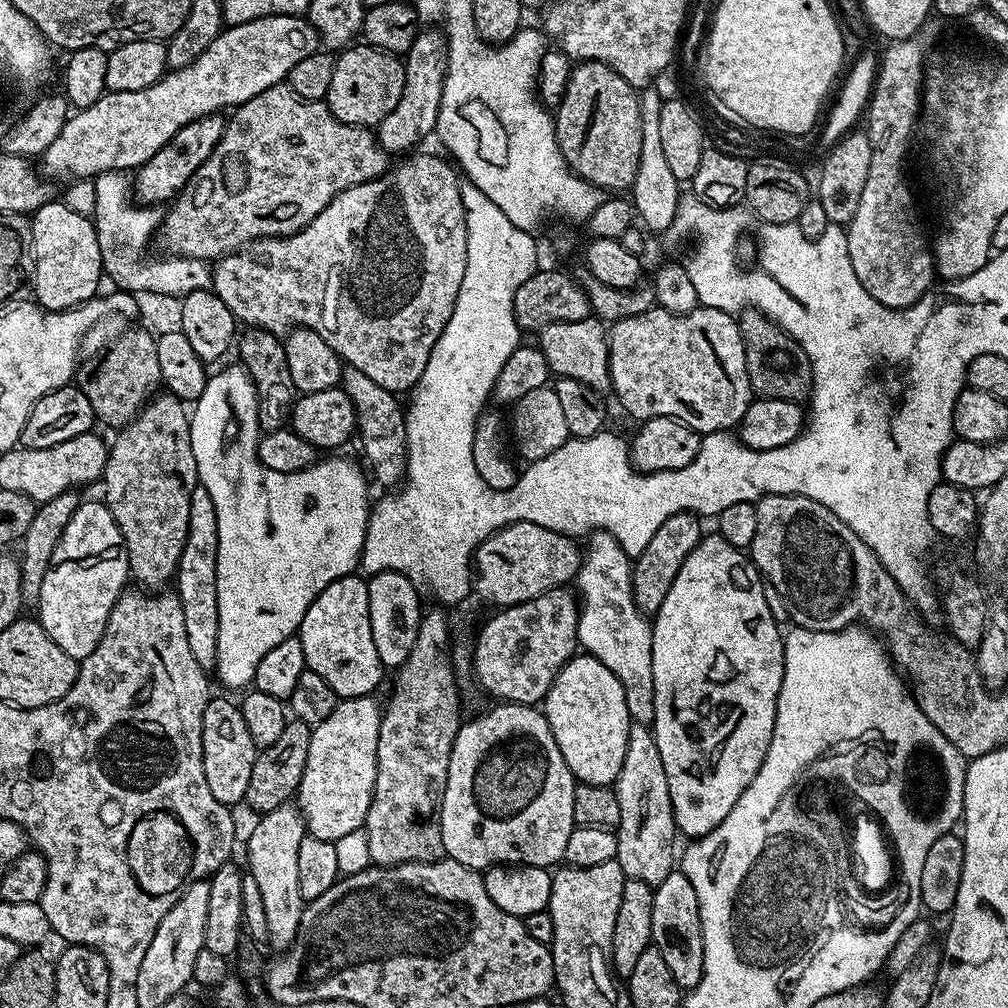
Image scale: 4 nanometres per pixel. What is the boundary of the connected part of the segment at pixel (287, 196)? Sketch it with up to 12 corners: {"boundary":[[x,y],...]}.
{"boundary":[[287,82],[227,117],[163,213],[171,255],[293,236],[388,171]]}

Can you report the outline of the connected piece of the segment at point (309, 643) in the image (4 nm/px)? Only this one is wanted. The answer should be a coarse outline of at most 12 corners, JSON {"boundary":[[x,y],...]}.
{"boundary":[[363,575],[330,582],[298,635],[307,671],[337,697],[386,675]]}

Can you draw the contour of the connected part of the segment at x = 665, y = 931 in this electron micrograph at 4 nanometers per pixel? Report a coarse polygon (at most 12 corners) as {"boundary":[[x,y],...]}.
{"boundary":[[683,870],[654,888],[652,944],[682,990],[704,973],[698,894]]}

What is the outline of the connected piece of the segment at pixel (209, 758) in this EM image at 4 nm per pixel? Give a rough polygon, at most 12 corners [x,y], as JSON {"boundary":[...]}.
{"boundary":[[209,699],[202,750],[210,794],[229,806],[258,749],[235,703]]}

